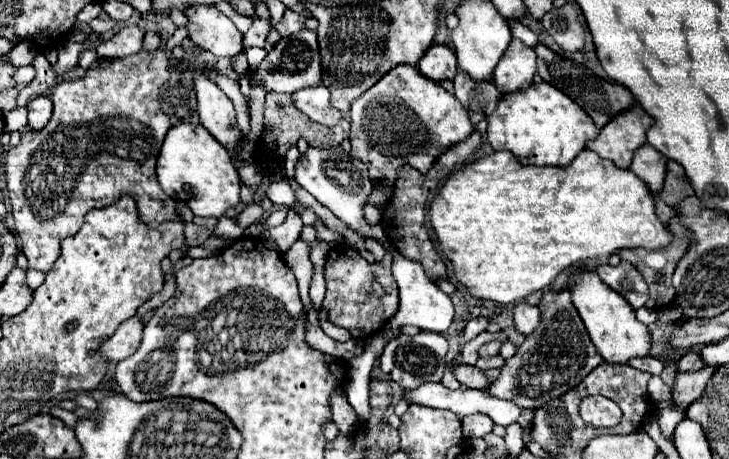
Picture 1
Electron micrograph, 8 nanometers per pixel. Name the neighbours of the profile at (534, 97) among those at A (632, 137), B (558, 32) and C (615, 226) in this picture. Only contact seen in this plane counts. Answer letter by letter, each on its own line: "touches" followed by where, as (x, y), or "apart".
A: touches (593, 138)
B: apart
C: touches (539, 164)

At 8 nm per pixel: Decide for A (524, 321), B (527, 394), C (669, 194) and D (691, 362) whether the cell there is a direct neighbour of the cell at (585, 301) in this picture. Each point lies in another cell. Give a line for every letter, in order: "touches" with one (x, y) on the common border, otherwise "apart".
A: apart
B: touches (577, 310)
C: apart
D: apart

